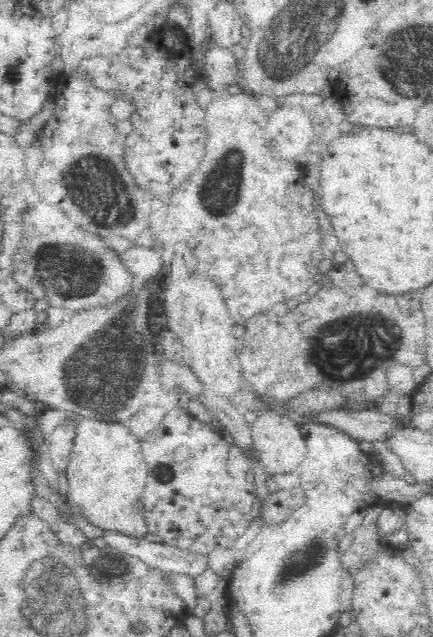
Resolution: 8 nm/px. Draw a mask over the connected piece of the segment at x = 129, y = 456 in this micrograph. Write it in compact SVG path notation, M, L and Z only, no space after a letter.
M84 419L72 438L72 452L66 464L70 502L81 510L83 518L104 530L115 531L142 541L141 491L143 462L140 462L140 434L132 423L104 424Z

